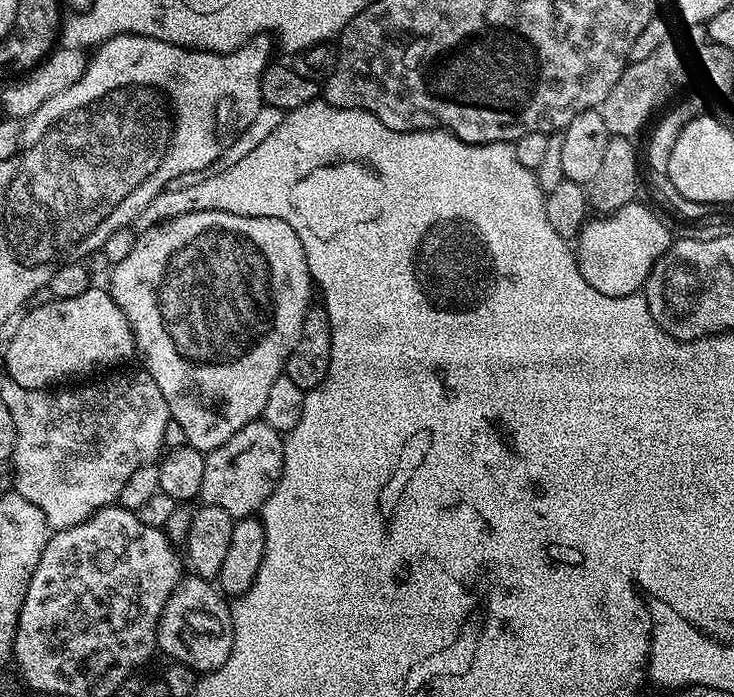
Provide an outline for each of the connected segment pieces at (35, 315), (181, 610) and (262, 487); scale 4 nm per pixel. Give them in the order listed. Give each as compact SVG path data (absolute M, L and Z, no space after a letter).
M93 286L78 298L48 298L45 304L31 308L19 317L20 325L13 330L4 352L3 371L18 386L47 389L71 381L71 376L87 377L84 375L95 368L112 370L127 365L124 363L137 355L130 322L114 302L111 291Z
M195 574L189 577L181 579L162 610L156 627L156 647L169 656L169 661L193 668L198 674L211 674L230 656L234 642L232 608L215 583Z
M254 418L249 424L242 426L242 430L234 434L234 438L223 440L211 449L212 453L209 451L205 455L206 474L202 474L199 499L205 504L222 506L222 510L226 510L226 514L230 514L233 518L259 513L280 481L284 469L284 442L285 437L275 432L263 418Z

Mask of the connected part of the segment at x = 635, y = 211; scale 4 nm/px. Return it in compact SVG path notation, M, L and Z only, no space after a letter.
M640 203L626 204L608 215L597 215L596 220L589 219L575 241L576 259L586 282L602 294L630 296L639 293L658 258L662 258L672 244L673 233L668 233L667 226Z

